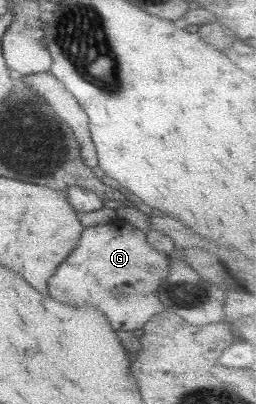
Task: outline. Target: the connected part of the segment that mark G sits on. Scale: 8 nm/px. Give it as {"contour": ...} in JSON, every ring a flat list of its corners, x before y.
{"contour":[[118,217,99,227,83,227,72,253,60,263,60,271,48,279,50,297,74,307,92,305,106,315,113,330,142,329,152,316,168,310,158,299,157,289,167,276,169,258,152,249,145,234]]}

